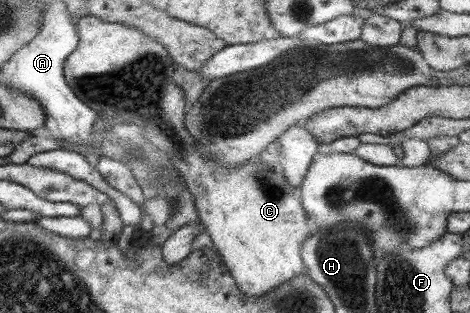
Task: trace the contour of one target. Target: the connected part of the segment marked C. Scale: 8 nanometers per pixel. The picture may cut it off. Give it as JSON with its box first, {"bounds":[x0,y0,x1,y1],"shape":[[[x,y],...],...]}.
{"bounds":[63,16,311,297],"shape":[[[95,16],[80,17],[75,25],[79,41],[63,66],[67,85],[76,98],[96,114],[104,115],[112,110],[121,123],[138,126],[148,144],[170,161],[172,169],[180,175],[185,189],[192,195],[198,220],[205,234],[212,239],[212,245],[223,259],[236,286],[244,294],[257,297],[289,278],[306,274],[299,250],[311,230],[301,205],[299,189],[290,186],[282,174],[262,167],[258,158],[249,158],[238,168],[226,170],[197,149],[196,140],[192,140],[184,128],[184,93],[172,79],[174,61],[155,38],[150,38],[138,28],[104,22]]]}

